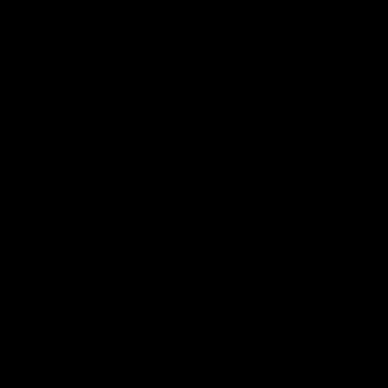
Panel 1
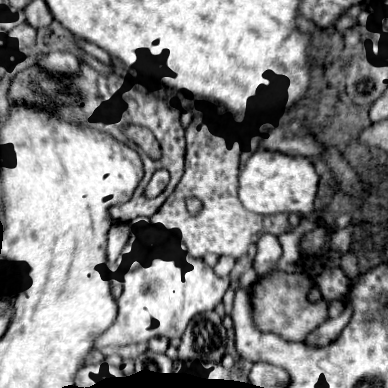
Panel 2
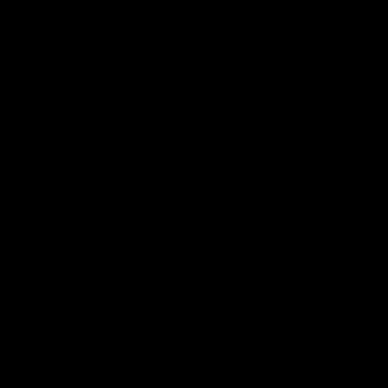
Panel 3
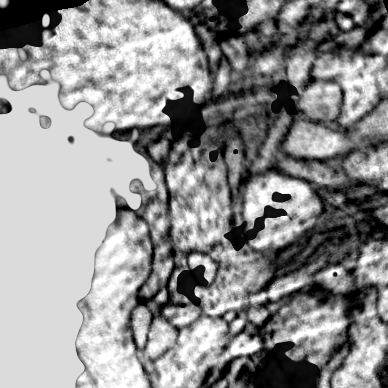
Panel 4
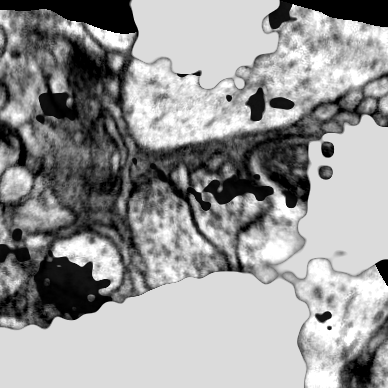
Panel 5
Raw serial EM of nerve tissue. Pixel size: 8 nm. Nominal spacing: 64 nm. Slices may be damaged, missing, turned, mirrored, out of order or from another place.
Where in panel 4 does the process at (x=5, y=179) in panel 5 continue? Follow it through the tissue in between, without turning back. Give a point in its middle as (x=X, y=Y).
(x=322, y=102)

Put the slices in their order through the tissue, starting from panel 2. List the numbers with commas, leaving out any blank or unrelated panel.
2, 4, 5

